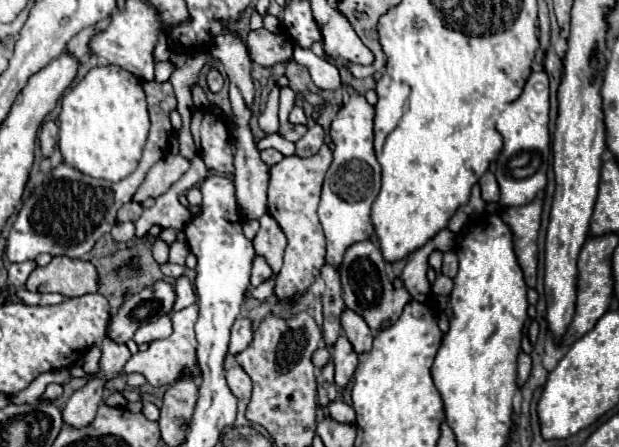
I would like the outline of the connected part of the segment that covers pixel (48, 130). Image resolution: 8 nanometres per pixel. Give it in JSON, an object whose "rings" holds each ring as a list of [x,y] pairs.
{"rings":[[[44,122],[40,126],[40,136],[38,136],[44,158],[52,156],[54,146],[56,146],[56,138],[58,138],[58,126],[56,126],[56,122]]]}

